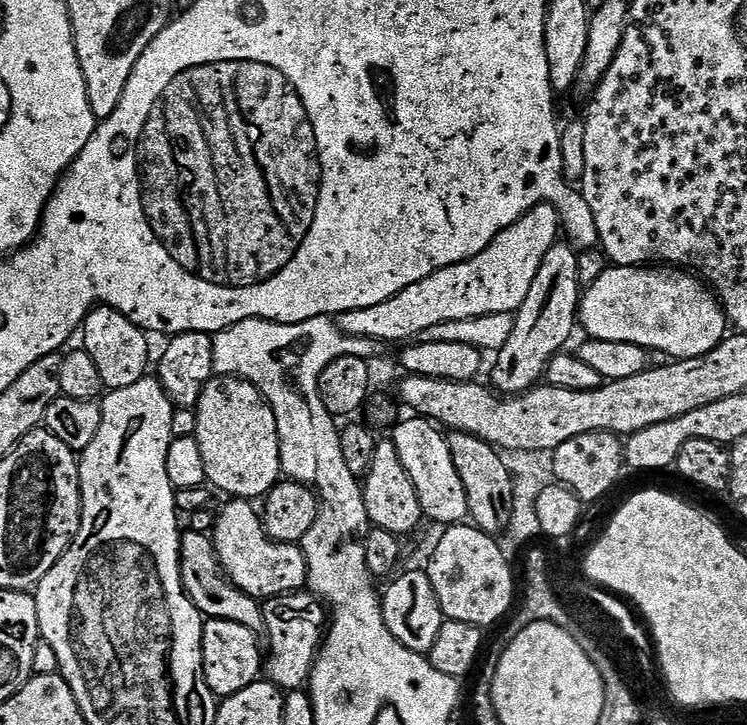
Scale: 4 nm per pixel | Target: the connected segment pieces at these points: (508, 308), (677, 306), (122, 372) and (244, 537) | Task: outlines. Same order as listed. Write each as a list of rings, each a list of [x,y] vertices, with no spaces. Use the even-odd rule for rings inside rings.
[[[555,203],[536,204],[525,216],[518,218],[514,226],[503,228],[494,242],[482,250],[482,254],[454,266],[446,266],[430,274],[430,278],[414,282],[414,286],[406,286],[406,290],[394,294],[394,298],[386,298],[386,302],[378,302],[378,306],[343,312],[341,316],[335,317],[334,324],[340,327],[339,331],[345,336],[396,344],[399,340],[415,341],[426,330],[430,330],[430,326],[438,326],[442,322],[482,318],[486,314],[515,314],[522,302],[526,302],[530,282],[534,282],[534,274],[538,274],[542,258],[546,258],[557,238]]]
[[[608,266],[589,288],[587,285],[583,289],[578,305],[578,328],[585,332],[588,340],[637,344],[639,348],[653,353],[661,352],[664,358],[677,361],[693,360],[713,352],[725,339],[730,325],[720,301],[695,275],[687,271],[673,270],[668,266]]]
[[[107,306],[96,309],[84,320],[84,344],[82,351],[88,355],[98,368],[100,383],[105,389],[115,390],[134,386],[145,379],[148,368],[148,340],[141,329],[135,328],[127,318]]]
[[[228,502],[221,510],[220,517],[217,520],[215,517],[214,527],[211,529],[211,532],[213,531],[211,543],[214,545],[214,553],[224,575],[231,580],[232,585],[241,588],[247,596],[255,596],[261,601],[299,593],[308,582],[308,564],[304,561],[303,551],[296,544],[275,544],[269,540],[264,535],[261,513],[257,509],[255,512],[252,508],[255,507],[248,502]]]

